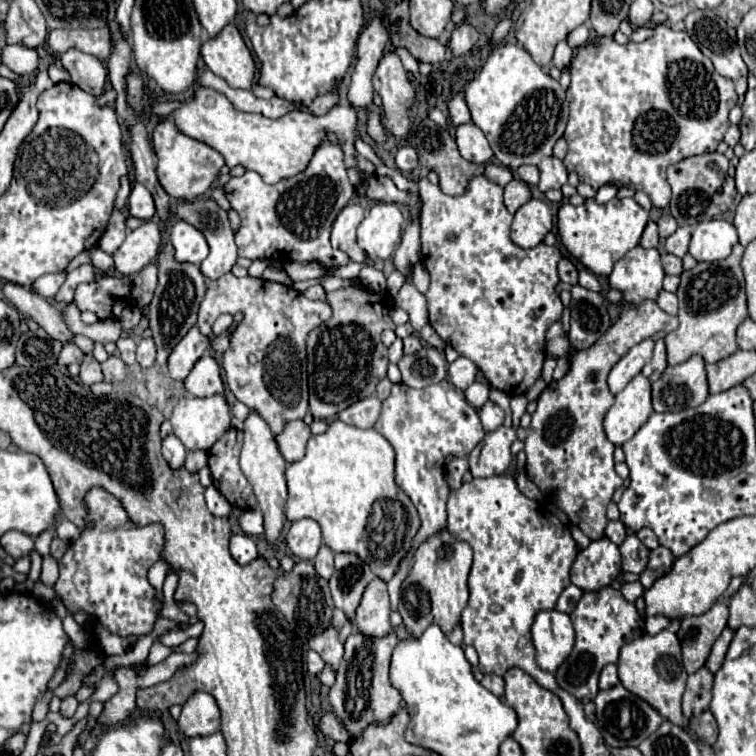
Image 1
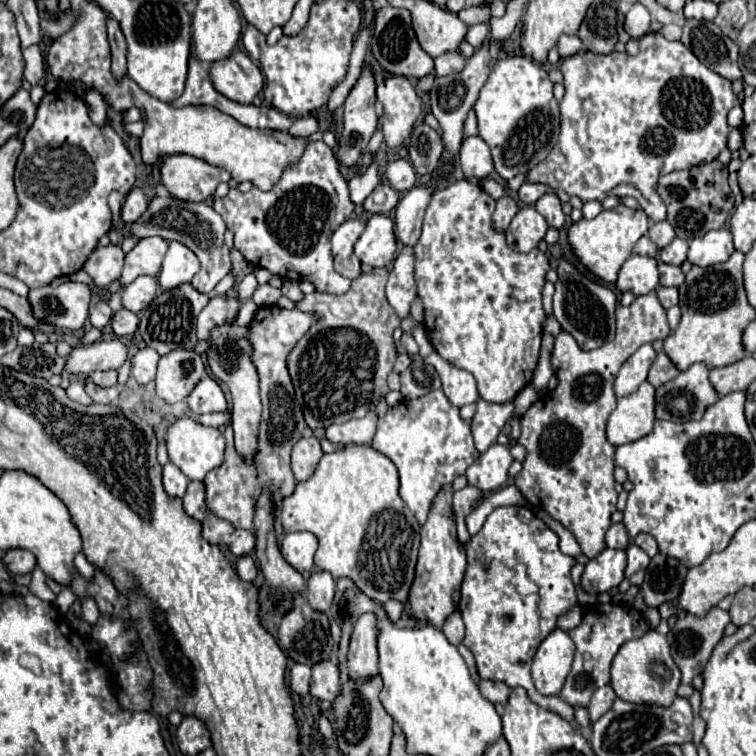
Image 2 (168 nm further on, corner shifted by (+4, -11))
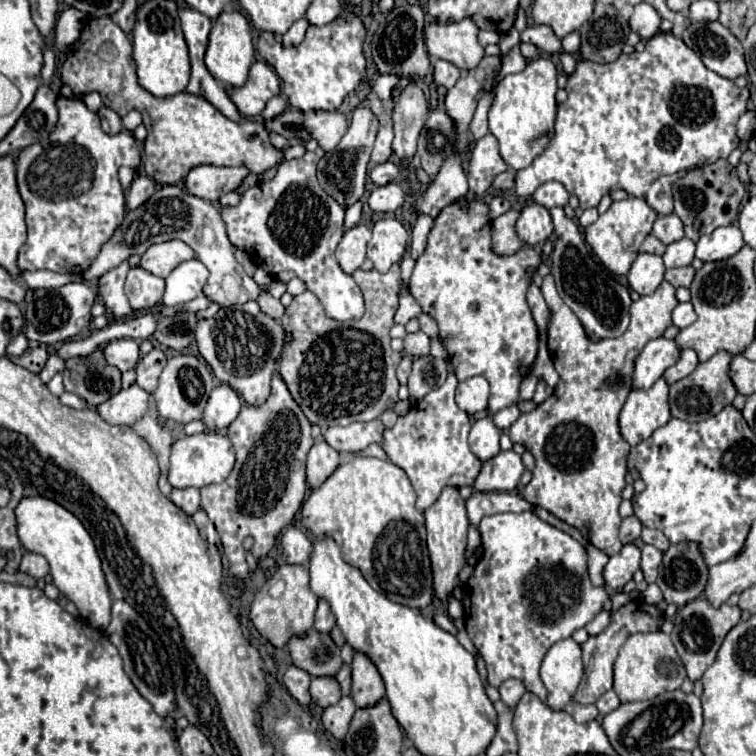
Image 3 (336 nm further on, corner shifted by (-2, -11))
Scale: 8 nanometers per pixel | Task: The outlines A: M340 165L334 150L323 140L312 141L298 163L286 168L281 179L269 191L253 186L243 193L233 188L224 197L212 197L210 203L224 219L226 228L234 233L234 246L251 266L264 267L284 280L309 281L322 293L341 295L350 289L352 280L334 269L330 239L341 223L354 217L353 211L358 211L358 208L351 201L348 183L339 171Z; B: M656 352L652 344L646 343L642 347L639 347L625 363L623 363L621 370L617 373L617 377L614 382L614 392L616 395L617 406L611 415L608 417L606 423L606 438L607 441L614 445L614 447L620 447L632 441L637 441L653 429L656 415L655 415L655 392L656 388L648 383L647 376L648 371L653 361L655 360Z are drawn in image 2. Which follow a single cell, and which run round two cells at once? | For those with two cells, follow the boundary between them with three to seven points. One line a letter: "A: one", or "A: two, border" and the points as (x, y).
A: one
B: two, border (645, 379), (635, 390), (618, 400)

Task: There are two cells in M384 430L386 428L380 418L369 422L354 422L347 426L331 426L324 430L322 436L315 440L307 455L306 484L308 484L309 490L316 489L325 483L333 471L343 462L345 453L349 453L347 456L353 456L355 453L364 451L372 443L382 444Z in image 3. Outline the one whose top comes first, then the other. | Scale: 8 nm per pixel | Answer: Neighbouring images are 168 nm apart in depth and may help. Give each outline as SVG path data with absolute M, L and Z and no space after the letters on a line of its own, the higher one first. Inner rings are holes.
M380 418L369 422L354 422L347 426L331 426L321 438L343 456L353 456L372 443L382 444L384 430Z
M321 437L315 440L306 460L306 484L309 490L323 485L343 460L343 455L335 451Z

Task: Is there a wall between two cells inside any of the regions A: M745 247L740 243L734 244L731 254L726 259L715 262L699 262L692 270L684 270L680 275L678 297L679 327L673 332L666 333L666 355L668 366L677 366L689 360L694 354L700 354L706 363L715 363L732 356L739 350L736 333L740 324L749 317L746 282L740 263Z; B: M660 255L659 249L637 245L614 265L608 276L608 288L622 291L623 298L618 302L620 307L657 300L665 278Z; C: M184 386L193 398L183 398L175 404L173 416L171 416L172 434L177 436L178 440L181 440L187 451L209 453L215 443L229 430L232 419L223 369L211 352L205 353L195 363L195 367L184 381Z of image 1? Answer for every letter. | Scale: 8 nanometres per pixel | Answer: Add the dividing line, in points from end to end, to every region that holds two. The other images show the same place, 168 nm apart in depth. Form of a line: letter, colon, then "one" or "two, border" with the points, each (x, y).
A: one
B: one
C: two, border (225, 394), (216, 393), (209, 396), (193, 397)

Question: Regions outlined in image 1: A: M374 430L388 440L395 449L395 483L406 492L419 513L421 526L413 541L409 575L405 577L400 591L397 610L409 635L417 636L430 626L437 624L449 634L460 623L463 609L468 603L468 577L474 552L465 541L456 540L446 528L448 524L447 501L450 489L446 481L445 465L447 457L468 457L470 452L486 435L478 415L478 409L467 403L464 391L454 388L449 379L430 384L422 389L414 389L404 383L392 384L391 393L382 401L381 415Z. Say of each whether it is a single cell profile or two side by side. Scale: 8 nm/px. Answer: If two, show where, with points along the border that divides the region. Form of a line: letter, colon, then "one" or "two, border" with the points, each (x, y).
A: two, border (445, 528), (443, 527), (430, 535), (413, 552), (412, 556)

